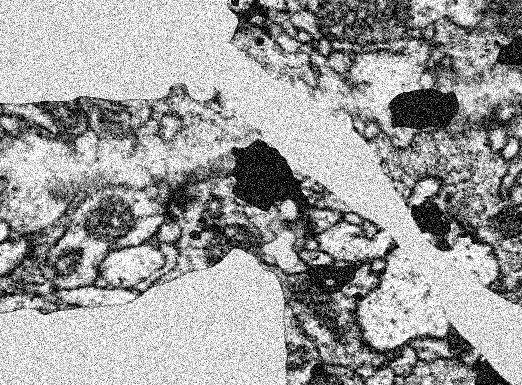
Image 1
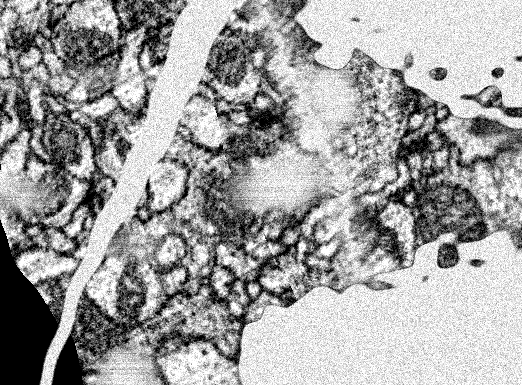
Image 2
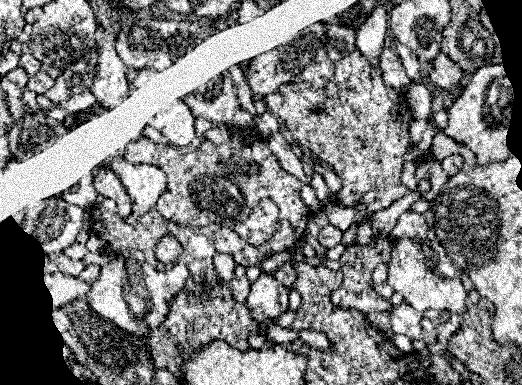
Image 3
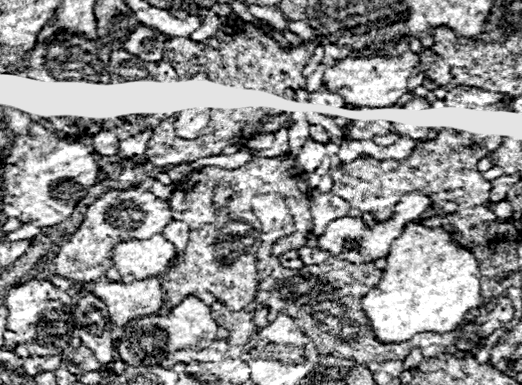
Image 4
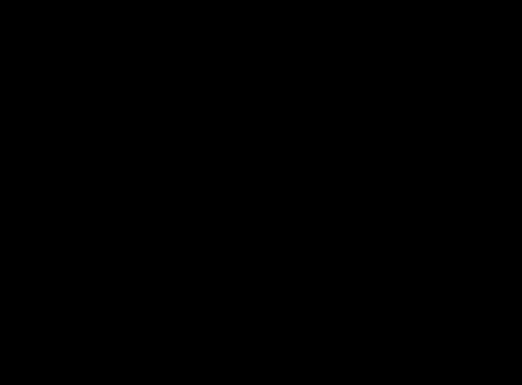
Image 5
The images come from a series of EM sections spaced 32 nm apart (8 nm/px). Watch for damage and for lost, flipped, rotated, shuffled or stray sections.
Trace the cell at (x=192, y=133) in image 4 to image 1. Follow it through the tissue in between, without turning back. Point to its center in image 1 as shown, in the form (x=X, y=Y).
(x=171, y=126)

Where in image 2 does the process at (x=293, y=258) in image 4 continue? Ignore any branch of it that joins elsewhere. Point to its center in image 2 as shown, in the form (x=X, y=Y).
(x=221, y=279)

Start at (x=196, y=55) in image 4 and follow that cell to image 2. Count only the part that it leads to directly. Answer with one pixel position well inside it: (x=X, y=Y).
(x=364, y=106)

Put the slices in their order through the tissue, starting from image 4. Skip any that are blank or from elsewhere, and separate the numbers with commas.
4, 1, 3, 2

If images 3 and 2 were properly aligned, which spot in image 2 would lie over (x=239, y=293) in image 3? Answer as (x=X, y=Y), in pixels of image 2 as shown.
(x=238, y=305)

